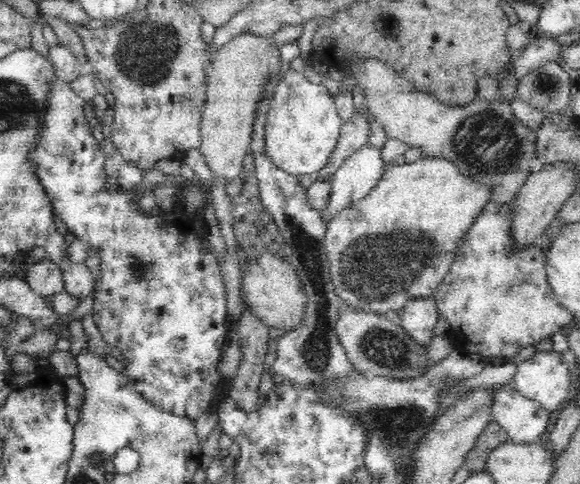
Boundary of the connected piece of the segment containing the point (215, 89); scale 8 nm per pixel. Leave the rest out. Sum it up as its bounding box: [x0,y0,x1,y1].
[199,31,289,182]

